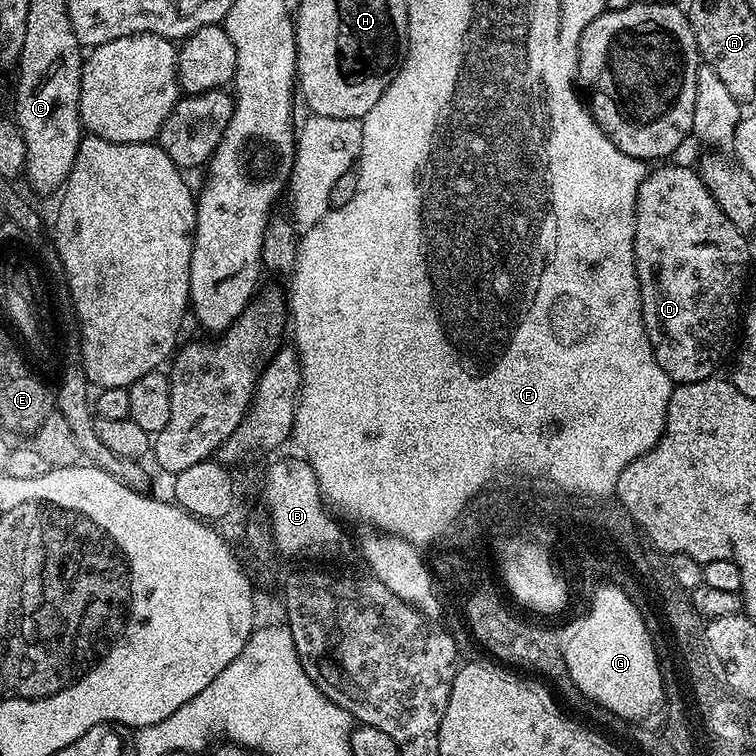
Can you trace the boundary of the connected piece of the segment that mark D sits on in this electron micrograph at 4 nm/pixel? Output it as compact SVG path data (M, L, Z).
M668 162L663 166L656 166L649 171L644 177L642 186L638 190L638 198L636 199L636 233L634 234L634 258L636 259L636 277L640 283L640 309L642 310L642 318L644 319L644 329L648 331L648 341L654 350L654 358L658 362L658 366L662 366L662 370L666 370L666 374L672 379L673 385L689 384L690 382L702 382L717 375L716 367L723 362L728 356L728 351L735 349L738 344L738 333L742 328L742 304L740 308L740 299L744 296L744 279L748 276L748 244L745 233L738 230L738 226L734 226L734 222L730 222L730 218L726 218L726 214L722 214L722 210L718 206L718 202L714 202L714 198L710 194L710 190L706 190L706 186L702 182L699 171L695 167L687 168L684 164L672 164L676 162Z

